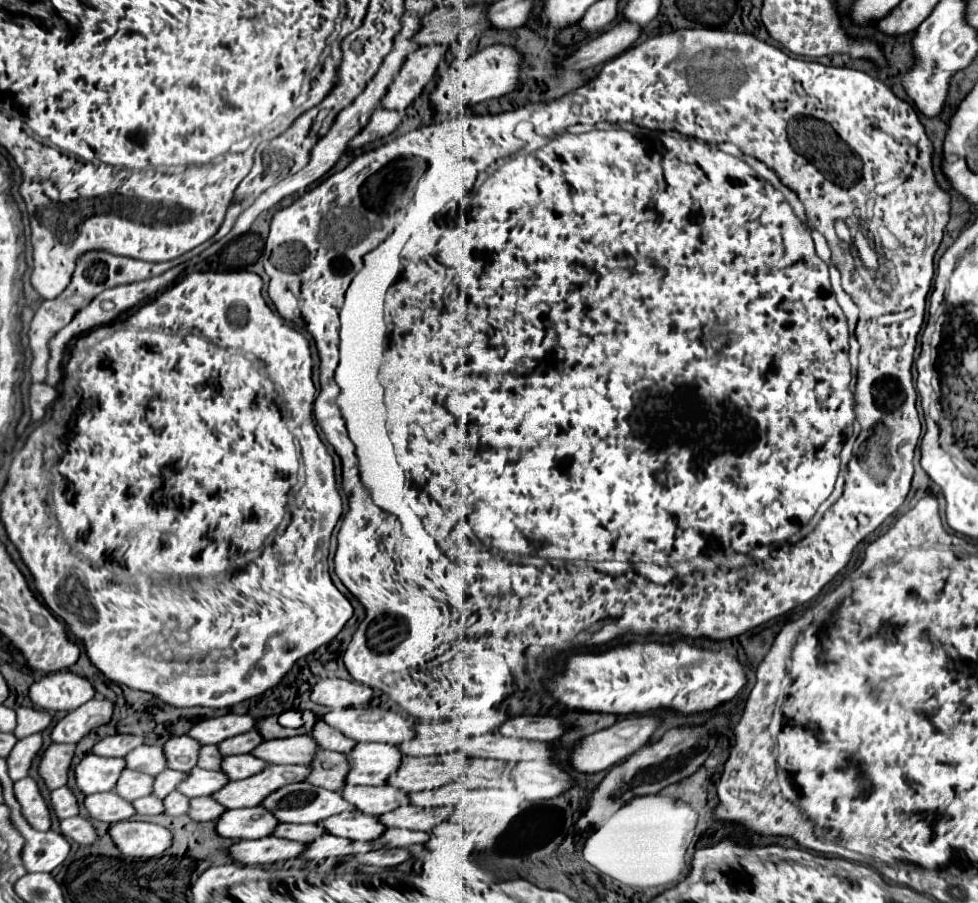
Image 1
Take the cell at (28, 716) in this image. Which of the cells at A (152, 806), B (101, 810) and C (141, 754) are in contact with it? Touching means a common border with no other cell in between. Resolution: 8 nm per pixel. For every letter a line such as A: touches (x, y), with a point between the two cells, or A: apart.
A: apart
B: apart
C: apart

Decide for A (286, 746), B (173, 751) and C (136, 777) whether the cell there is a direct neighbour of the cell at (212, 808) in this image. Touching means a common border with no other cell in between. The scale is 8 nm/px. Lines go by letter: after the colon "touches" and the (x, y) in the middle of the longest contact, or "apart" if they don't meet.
A: apart
B: apart
C: apart

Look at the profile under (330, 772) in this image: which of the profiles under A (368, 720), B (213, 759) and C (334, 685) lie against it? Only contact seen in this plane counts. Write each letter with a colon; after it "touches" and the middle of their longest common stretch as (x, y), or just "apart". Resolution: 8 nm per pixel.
A: apart
B: apart
C: apart

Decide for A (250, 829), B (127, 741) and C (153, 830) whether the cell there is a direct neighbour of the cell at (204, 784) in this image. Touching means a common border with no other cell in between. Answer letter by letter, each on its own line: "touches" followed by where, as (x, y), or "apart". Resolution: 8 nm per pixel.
A: apart
B: apart
C: apart

